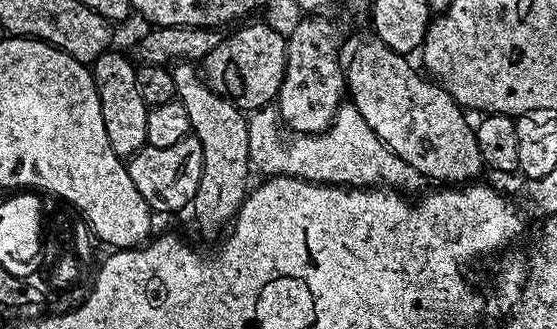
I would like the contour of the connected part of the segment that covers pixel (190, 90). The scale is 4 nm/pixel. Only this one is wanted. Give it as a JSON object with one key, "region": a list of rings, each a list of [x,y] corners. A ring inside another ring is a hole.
{"region":[[[194,62],[174,64],[171,76],[175,82],[176,96],[185,105],[191,122],[190,134],[201,141],[201,185],[197,185],[193,212],[199,227],[207,235],[222,236],[235,221],[235,215],[247,200],[247,178],[253,175],[249,161],[248,116],[232,100],[219,95],[207,84],[200,68]]]}

